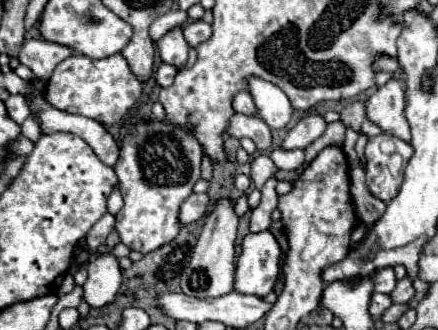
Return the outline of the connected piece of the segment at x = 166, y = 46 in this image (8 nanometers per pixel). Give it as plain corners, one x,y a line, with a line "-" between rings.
174,27
170,29
164,37
160,37
156,41
156,47
158,47
158,53
162,57
164,63
170,63
170,65
176,65
180,69
180,65
186,63
188,59
188,43
184,39
184,33
182,33
182,27

